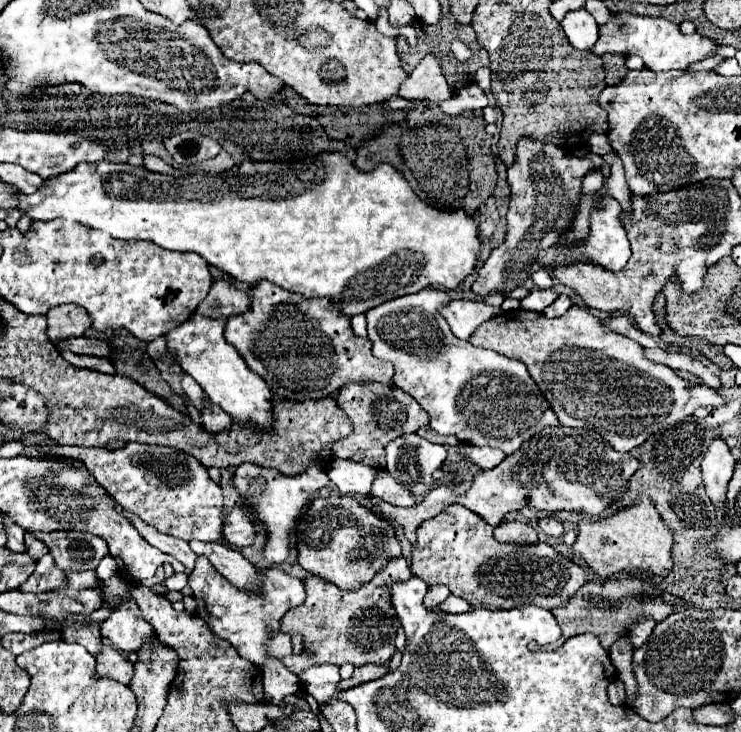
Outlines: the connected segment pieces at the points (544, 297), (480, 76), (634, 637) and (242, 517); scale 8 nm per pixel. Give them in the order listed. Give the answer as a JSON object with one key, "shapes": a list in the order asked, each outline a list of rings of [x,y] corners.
{"shapes":[[[[548,288],[548,290],[532,290],[524,300],[520,300],[520,308],[542,312],[554,300],[556,300],[556,292],[552,288]]],[[[488,67],[480,68],[474,76],[474,82],[484,91],[490,90],[492,72]]],[[[642,618],[642,622],[632,624],[632,630],[628,632],[632,646],[634,646],[634,648],[642,646],[642,644],[648,640],[648,636],[652,634],[652,628],[654,628],[654,626],[656,626],[656,622],[650,620],[650,618]]],[[[236,506],[236,508],[228,514],[228,518],[226,518],[226,522],[224,522],[222,536],[224,536],[230,544],[234,544],[234,546],[238,546],[238,548],[244,548],[244,546],[250,546],[252,540],[254,540],[254,534],[256,534],[254,526],[256,526],[256,520],[254,520],[252,516],[246,516],[244,510],[242,510],[240,506]]]]}

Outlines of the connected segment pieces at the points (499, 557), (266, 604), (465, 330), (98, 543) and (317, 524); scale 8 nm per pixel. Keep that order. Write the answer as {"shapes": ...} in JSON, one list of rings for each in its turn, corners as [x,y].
{"shapes":[[[[450,504],[432,520],[420,524],[410,570],[428,586],[444,584],[454,596],[464,598],[468,604],[490,610],[526,604],[554,610],[566,606],[576,590],[586,584],[586,572],[572,560],[560,556],[552,546],[544,542],[536,546],[500,544],[494,540],[492,532],[494,528],[476,512],[462,504]]],[[[201,555],[197,557],[194,571],[188,580],[188,585],[193,591],[192,596],[194,596],[196,602],[198,602],[198,612],[206,612],[206,614],[208,614],[208,616],[200,616],[200,618],[204,618],[204,622],[210,626],[210,630],[212,630],[216,636],[228,640],[228,642],[238,650],[238,654],[240,654],[242,658],[246,658],[248,662],[262,666],[266,654],[272,654],[274,658],[280,658],[280,660],[282,660],[284,656],[288,656],[288,654],[292,652],[292,640],[290,640],[290,636],[288,636],[288,634],[282,634],[282,632],[278,630],[278,626],[280,626],[280,618],[282,618],[290,608],[300,606],[300,604],[304,602],[304,582],[302,582],[302,580],[292,578],[292,576],[284,574],[284,572],[278,570],[278,568],[270,568],[270,570],[264,572],[262,594],[260,594],[260,598],[256,598],[256,596],[252,596],[252,594],[244,594],[244,592],[236,590],[236,588],[208,562],[208,558]]],[[[452,300],[450,306],[440,312],[448,320],[454,336],[462,340],[468,340],[482,322],[494,318],[496,314],[502,314],[500,308],[490,306],[486,302],[474,302],[474,300]]],[[[34,532],[42,540],[64,572],[86,572],[96,570],[102,556],[108,554],[108,546],[102,538],[84,532]]],[[[328,496],[316,498],[306,514],[300,516],[296,528],[298,540],[298,564],[348,592],[364,582],[370,582],[376,572],[382,570],[384,562],[402,556],[402,544],[396,536],[396,528],[386,520],[364,508],[352,496]]]]}

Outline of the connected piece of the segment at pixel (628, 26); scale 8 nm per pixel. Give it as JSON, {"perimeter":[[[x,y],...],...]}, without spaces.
{"perimeter":[[[618,12],[608,18],[608,22],[600,24],[600,38],[594,44],[592,52],[602,56],[606,52],[630,56],[636,54],[644,60],[644,66],[654,72],[668,72],[668,70],[686,70],[690,64],[700,62],[708,56],[714,56],[720,48],[718,42],[712,38],[706,38],[698,32],[686,36],[680,32],[676,22],[670,22],[666,18],[654,18],[654,16],[638,16],[634,12]]]}

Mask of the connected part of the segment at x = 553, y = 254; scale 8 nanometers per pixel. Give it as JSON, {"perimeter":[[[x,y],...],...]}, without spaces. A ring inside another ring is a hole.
{"perimeter":[[[588,172],[584,176],[584,192],[588,196],[596,196],[596,200],[592,200],[592,210],[590,210],[590,230],[588,230],[588,238],[582,238],[580,242],[572,242],[572,244],[564,244],[564,246],[552,246],[542,258],[542,266],[544,268],[552,268],[552,266],[568,266],[574,260],[586,260],[592,264],[598,264],[610,272],[620,272],[624,270],[626,262],[631,256],[631,247],[628,238],[626,238],[626,228],[620,222],[620,204],[616,198],[612,196],[602,196],[598,194],[598,190],[604,184],[604,176],[600,172]]]}

